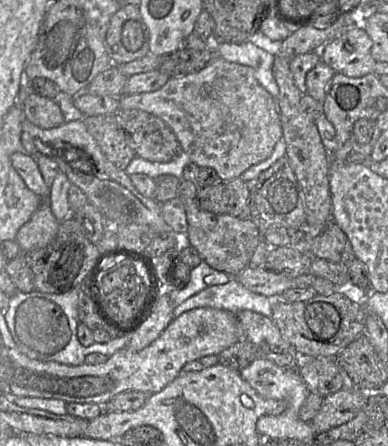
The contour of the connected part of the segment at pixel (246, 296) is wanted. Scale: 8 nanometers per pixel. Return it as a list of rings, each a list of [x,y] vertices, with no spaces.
[[[232,278],[228,283],[210,286],[176,306],[174,318],[201,307],[222,309],[232,313],[252,311],[271,318],[272,304],[272,299],[248,290],[237,279]]]

